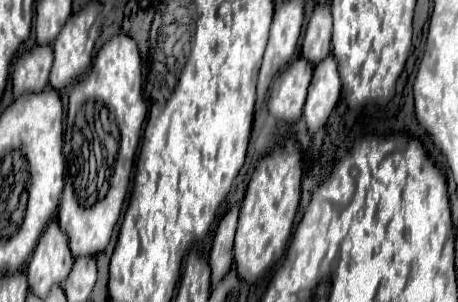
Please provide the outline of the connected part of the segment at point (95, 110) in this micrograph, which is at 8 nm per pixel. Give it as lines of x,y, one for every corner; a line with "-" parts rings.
127,35
111,37
99,51
83,81
69,93
69,111
63,133
67,185
59,203
57,221
73,241
73,257
103,251
119,221
135,151
147,117
141,93
141,57
137,43

